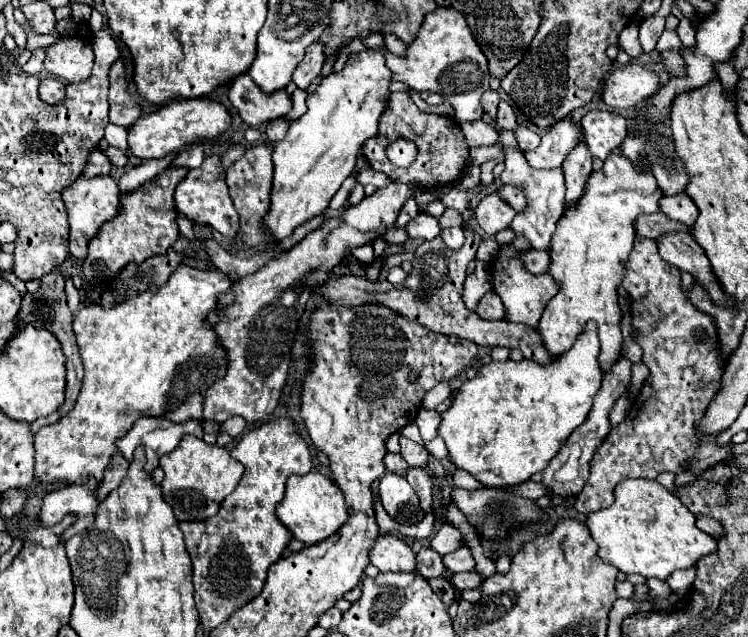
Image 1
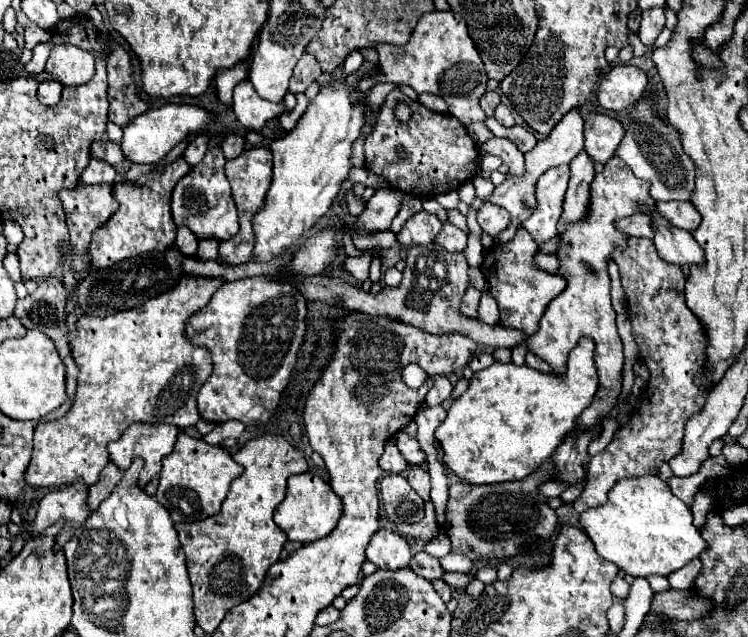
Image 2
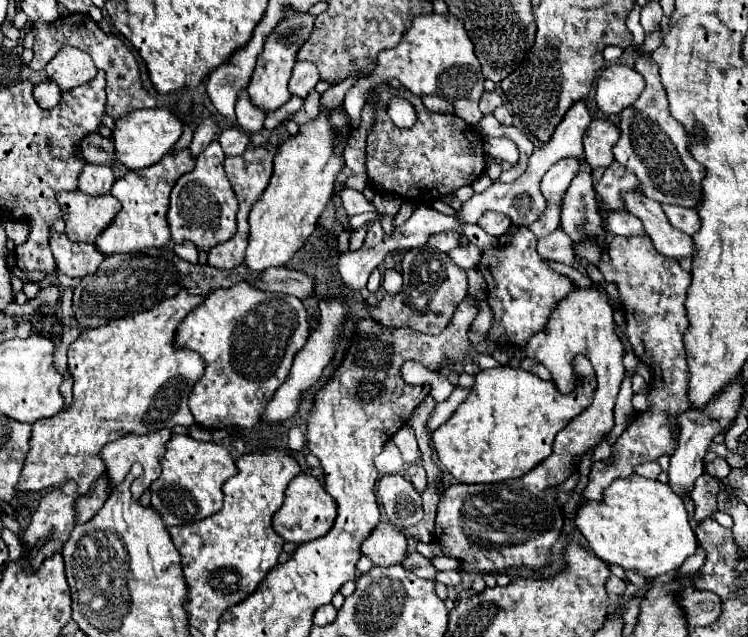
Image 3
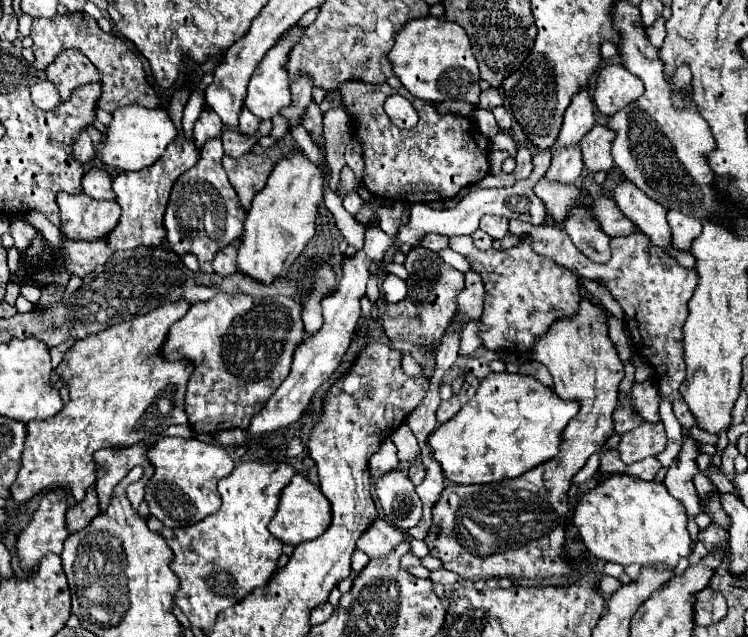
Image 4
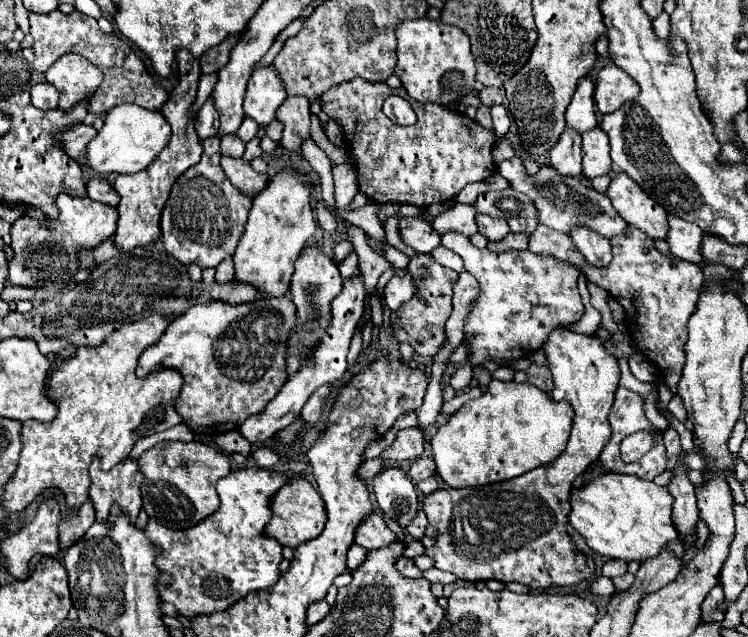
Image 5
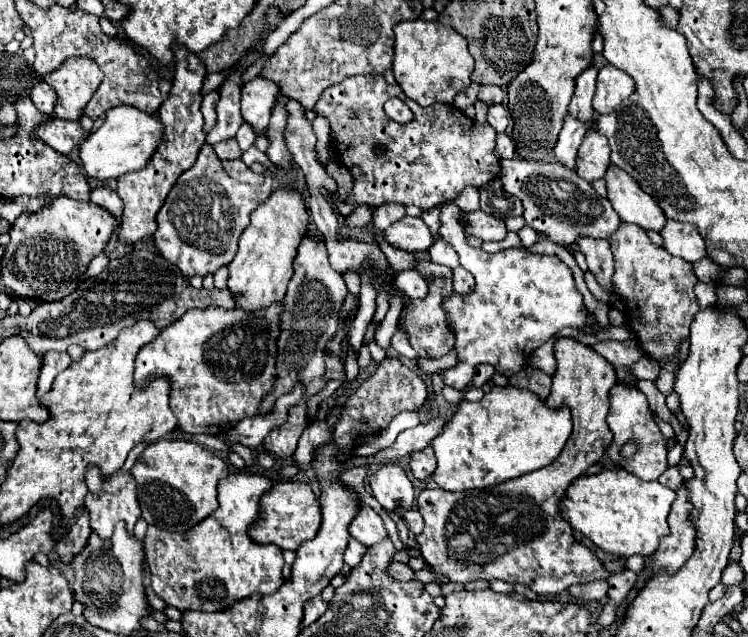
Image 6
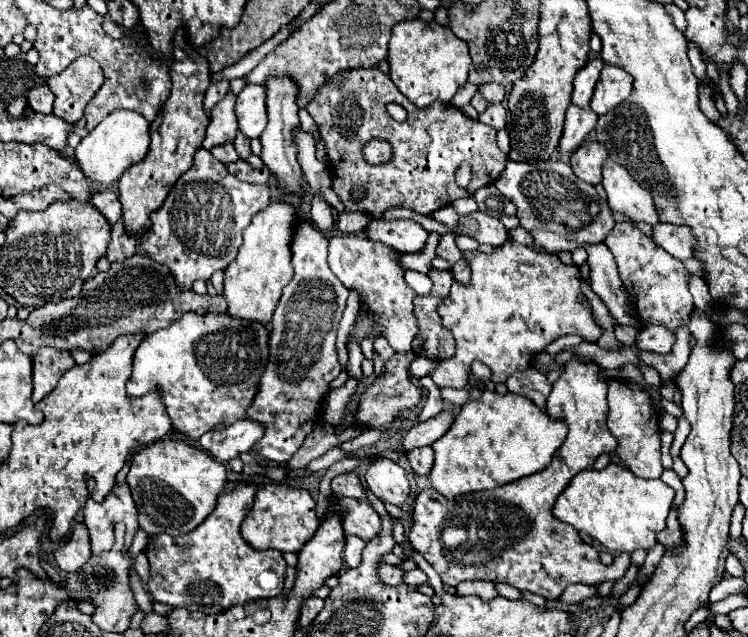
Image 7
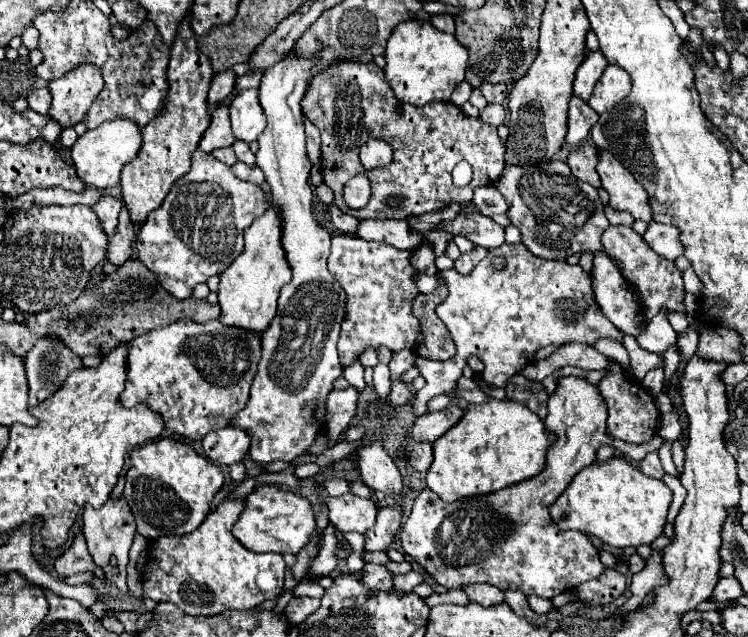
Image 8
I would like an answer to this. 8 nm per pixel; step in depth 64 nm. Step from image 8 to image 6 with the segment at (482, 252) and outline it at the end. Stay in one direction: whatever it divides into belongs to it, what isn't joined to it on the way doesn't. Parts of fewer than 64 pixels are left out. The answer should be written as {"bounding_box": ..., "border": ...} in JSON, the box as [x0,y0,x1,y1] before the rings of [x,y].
{"bounding_box":[452,266,474,294],"border":[[[462,266],[454,268],[452,272],[454,272],[454,292],[458,292],[458,294],[468,294],[468,292],[472,292],[472,288],[474,288],[472,274],[470,274],[468,270],[464,270]]]}

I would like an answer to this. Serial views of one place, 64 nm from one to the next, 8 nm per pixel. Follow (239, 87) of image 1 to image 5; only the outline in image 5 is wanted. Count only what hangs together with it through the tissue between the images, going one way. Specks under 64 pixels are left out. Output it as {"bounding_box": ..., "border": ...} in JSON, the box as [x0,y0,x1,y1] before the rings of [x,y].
{"bounding_box":[236,116,260,142],"border":[[[246,116],[246,118],[244,118],[244,122],[242,122],[242,126],[238,128],[238,132],[236,132],[236,134],[238,134],[238,138],[240,138],[242,142],[250,142],[250,140],[256,136],[258,128],[260,128],[260,126],[258,126],[256,122],[252,122],[252,120]]]}

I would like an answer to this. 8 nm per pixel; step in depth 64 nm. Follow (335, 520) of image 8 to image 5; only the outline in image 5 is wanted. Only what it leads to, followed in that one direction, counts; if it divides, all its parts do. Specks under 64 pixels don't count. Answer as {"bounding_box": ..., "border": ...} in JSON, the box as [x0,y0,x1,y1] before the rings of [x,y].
{"bounding_box":[354,512,394,550],"border":[[[370,512],[368,518],[364,518],[358,524],[354,542],[364,546],[366,550],[374,550],[374,548],[382,548],[382,546],[388,546],[390,542],[394,542],[394,532],[388,530],[388,526],[384,524],[380,514]]]}

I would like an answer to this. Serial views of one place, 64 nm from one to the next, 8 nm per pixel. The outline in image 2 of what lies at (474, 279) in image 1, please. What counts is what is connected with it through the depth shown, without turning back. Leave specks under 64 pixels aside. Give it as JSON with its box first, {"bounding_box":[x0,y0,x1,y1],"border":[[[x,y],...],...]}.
{"bounding_box":[460,286,480,317],"border":[[[468,286],[460,305],[460,312],[469,317],[477,317],[480,292],[474,286]]]}

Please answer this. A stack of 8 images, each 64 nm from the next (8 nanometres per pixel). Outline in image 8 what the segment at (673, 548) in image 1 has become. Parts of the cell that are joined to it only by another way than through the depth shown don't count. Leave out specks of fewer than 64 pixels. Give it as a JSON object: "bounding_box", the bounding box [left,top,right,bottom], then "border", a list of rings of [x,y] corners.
{"bounding_box":[550,458,672,548],"border":[[[610,458],[584,468],[550,506],[550,516],[560,530],[580,530],[600,538],[612,548],[638,548],[652,544],[662,534],[670,502],[672,492],[662,480],[644,476],[626,458]]]}

